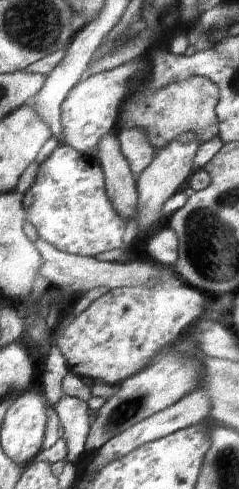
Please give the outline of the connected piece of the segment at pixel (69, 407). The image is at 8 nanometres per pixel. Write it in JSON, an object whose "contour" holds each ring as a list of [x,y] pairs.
{"contour":[[[63,394],[53,407],[60,418],[59,424],[64,427],[64,438],[68,442],[66,461],[74,465],[85,453],[87,438],[91,429],[88,403],[76,397]]]}

